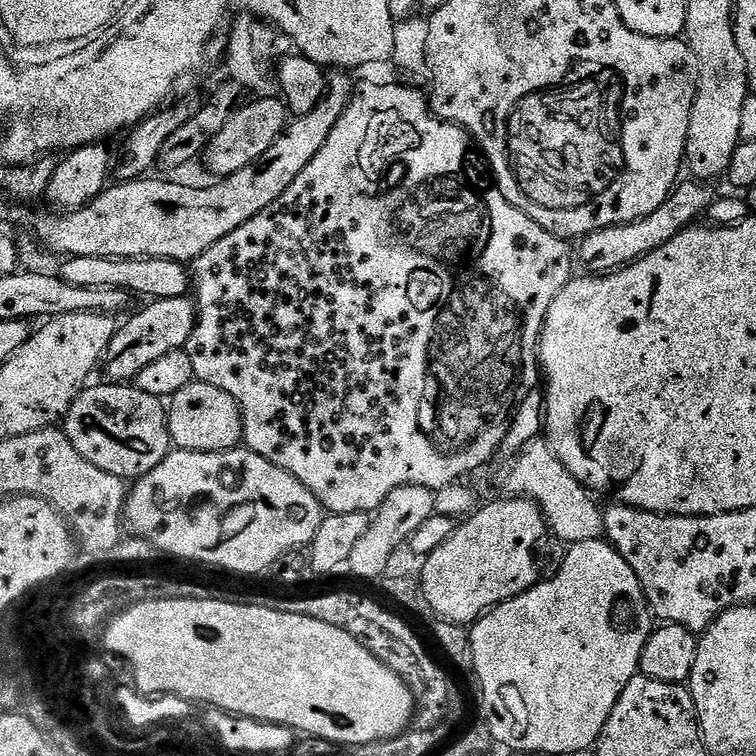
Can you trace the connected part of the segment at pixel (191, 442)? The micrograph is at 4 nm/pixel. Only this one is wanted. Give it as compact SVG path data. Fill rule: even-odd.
M199 382L190 383L182 390L178 390L178 394L170 397L167 409L168 433L177 449L186 452L225 452L241 443L244 427L238 402L234 402L234 398L230 398L230 394L226 394L226 390L218 390L218 386Z

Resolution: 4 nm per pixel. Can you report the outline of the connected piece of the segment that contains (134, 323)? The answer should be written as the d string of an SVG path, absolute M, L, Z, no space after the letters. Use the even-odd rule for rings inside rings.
M183 296L182 298L166 298L145 303L141 312L136 312L125 324L121 323L116 329L114 338L108 344L102 361L102 372L112 382L132 382L136 375L150 362L158 362L171 352L178 352L188 347L190 334L194 332L198 309L195 299Z

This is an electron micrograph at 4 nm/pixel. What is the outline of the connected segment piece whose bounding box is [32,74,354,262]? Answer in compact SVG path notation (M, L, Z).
M333 75L322 102L318 102L318 106L314 106L310 114L295 117L285 127L284 133L274 142L274 146L270 146L270 150L266 150L266 154L262 154L262 158L258 158L250 166L217 179L212 182L216 184L210 185L209 188L191 188L188 184L175 184L172 180L152 180L153 178L124 180L116 185L113 183L81 208L34 213L32 232L36 235L37 242L52 252L64 252L65 257L157 256L181 262L194 262L202 253L210 250L214 242L226 238L226 234L238 230L238 226L250 222L250 218L266 210L270 202L282 198L282 194L290 190L290 182L294 182L294 178L298 178L298 174L302 174L302 170L306 170L306 166L314 162L314 154L318 154L318 150L326 146L326 138L330 138L330 130L338 126L338 118L342 118L348 101L353 95L353 85L348 85L348 80L344 76L347 75Z

